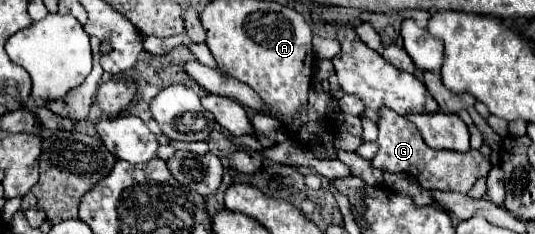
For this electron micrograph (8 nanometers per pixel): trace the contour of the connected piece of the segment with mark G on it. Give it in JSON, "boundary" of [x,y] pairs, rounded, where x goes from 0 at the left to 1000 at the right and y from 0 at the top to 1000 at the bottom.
{"boundary":[[[712,474],[705,620],[708,645],[693,679],[693,714],[712,731],[731,731],[731,739],[764,739],[794,808],[858,816],[873,833],[884,808],[892,756],[907,756],[918,722],[918,697],[903,679],[895,645],[880,637],[873,654],[847,654],[847,645],[813,645],[798,628],[779,543],[772,543],[772,526],[764,526],[757,500],[735,474]]]}

